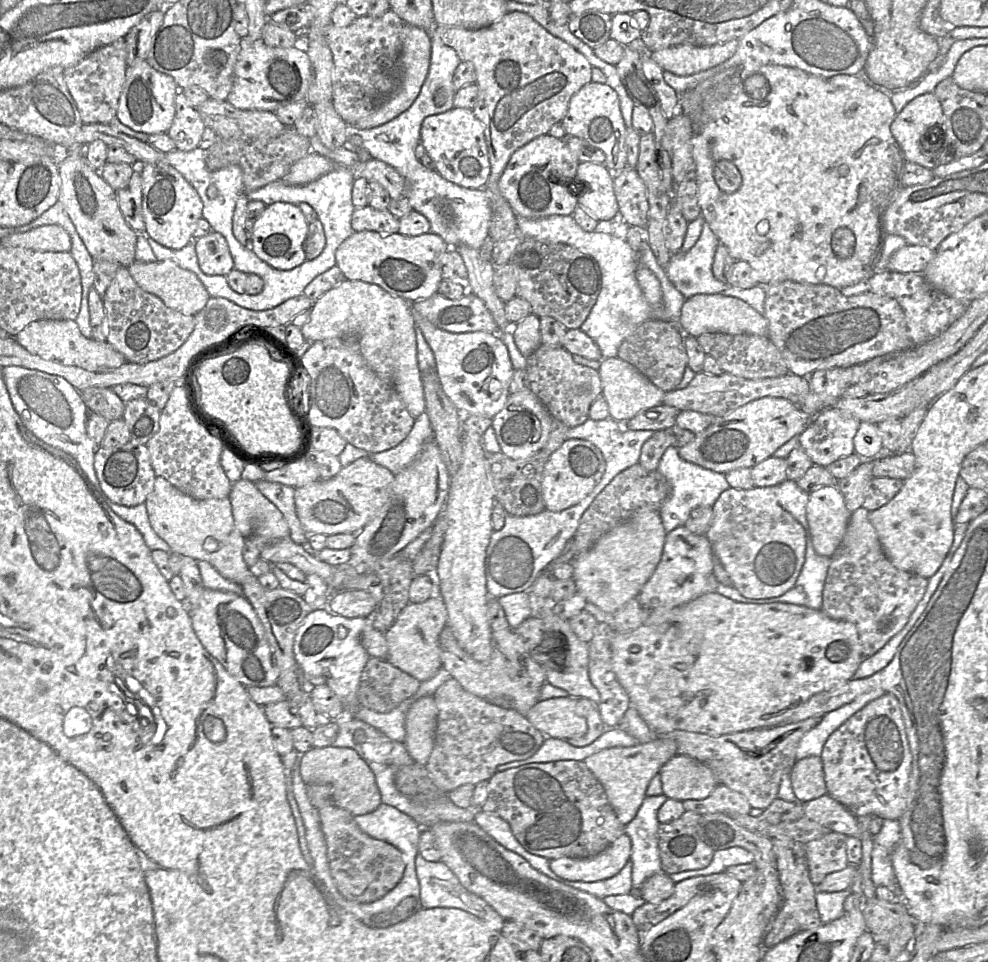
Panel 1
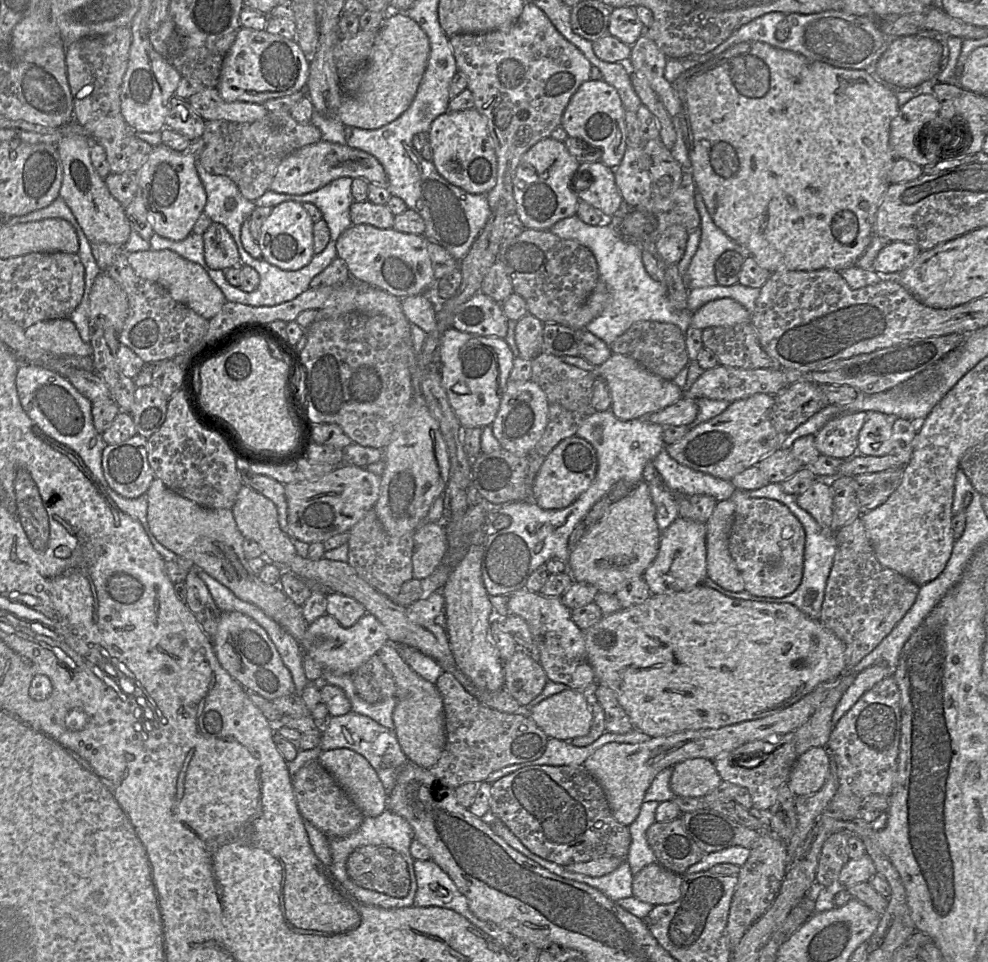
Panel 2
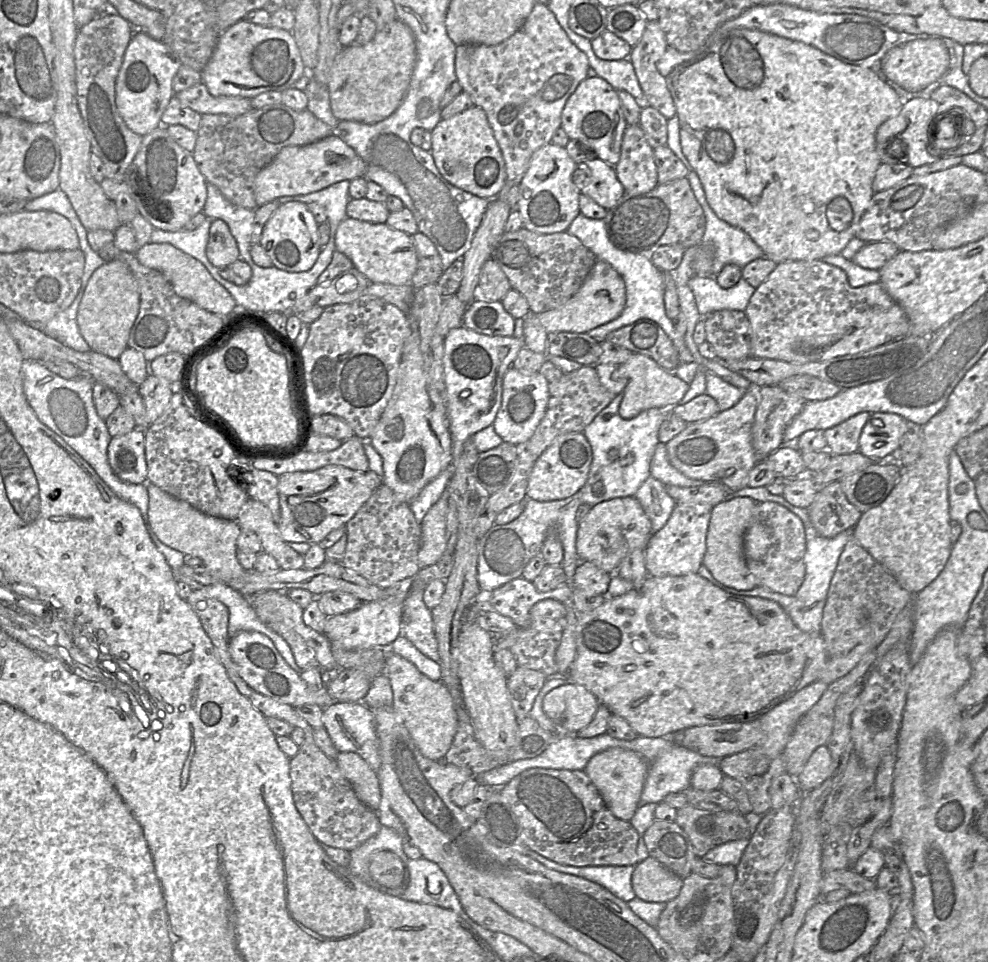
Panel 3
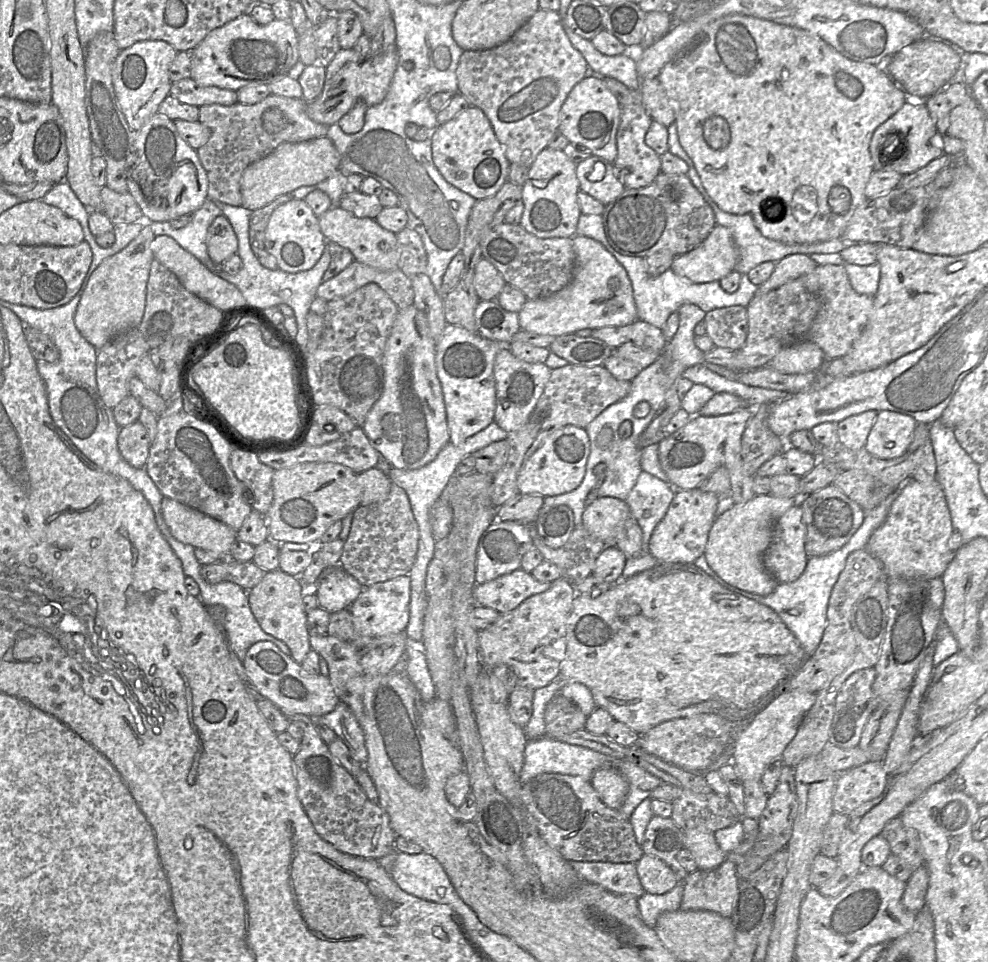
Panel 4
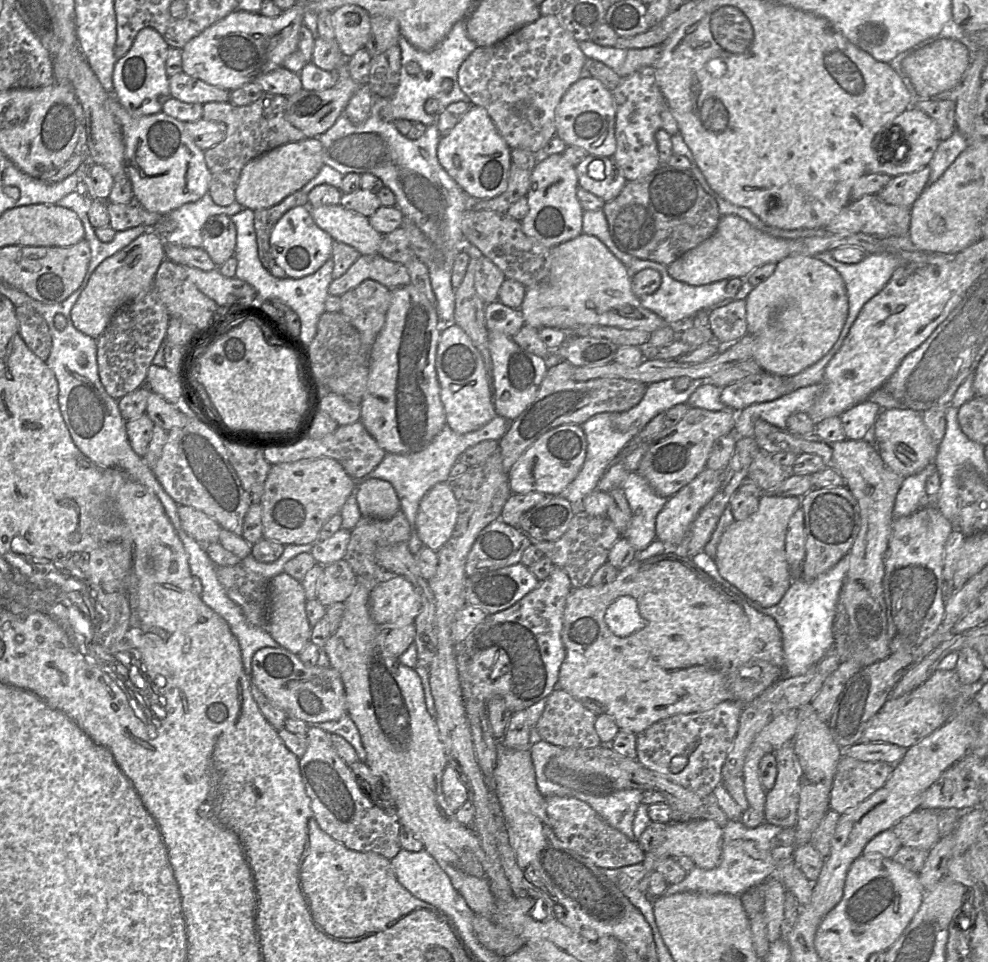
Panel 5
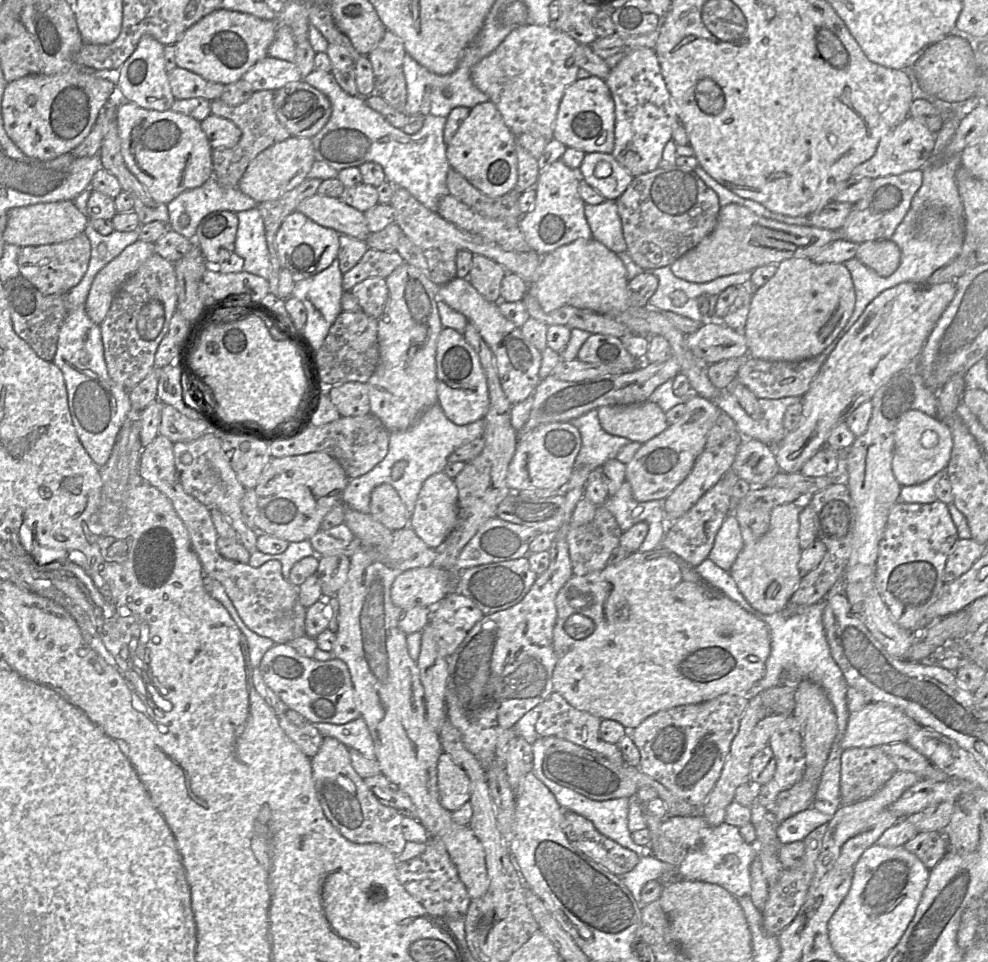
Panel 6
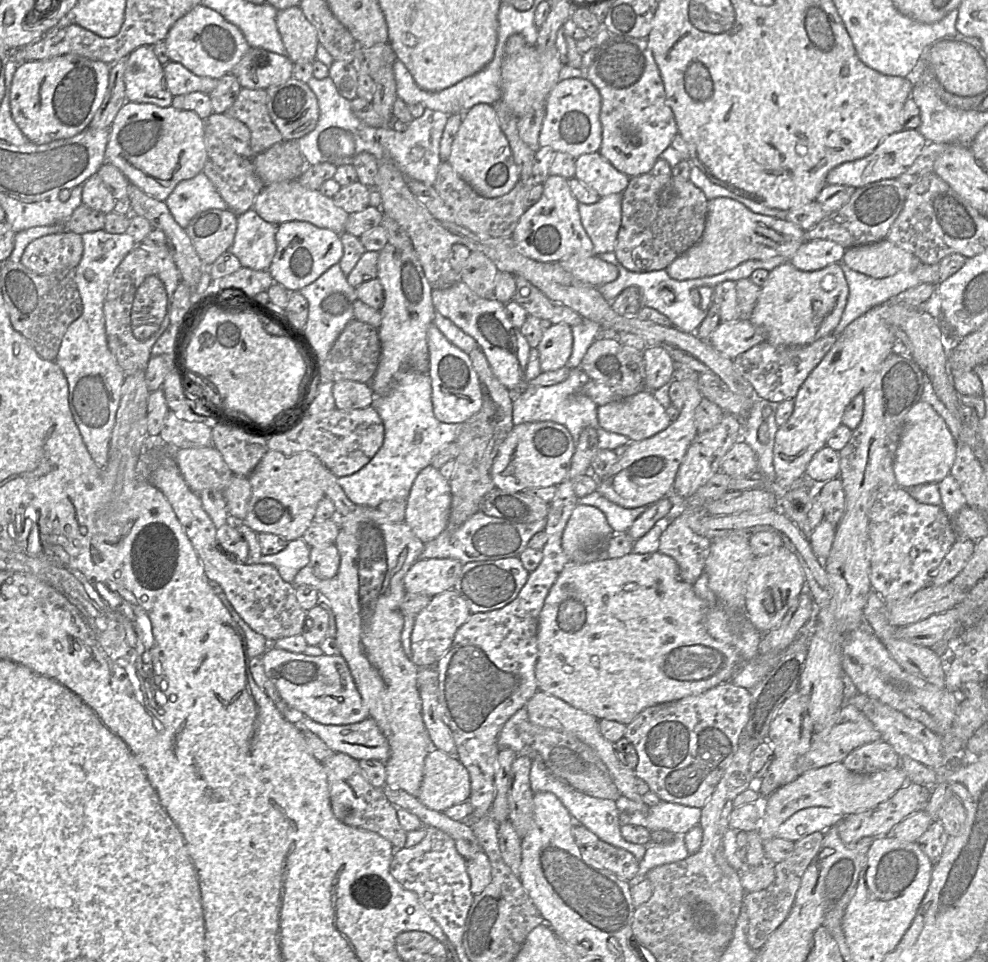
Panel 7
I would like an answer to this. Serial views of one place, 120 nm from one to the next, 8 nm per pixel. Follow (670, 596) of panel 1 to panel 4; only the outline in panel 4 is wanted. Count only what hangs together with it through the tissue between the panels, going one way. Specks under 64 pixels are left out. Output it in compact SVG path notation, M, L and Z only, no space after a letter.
M698 487L676 490L665 516L653 530L645 551L661 563L693 563L704 553L710 529L716 519L719 499L717 494L702 491Z

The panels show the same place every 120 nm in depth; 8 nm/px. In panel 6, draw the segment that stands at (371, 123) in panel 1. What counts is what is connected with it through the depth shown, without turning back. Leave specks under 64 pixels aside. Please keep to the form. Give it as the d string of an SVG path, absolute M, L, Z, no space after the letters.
M303 80L272 92L276 116L291 137L311 139L331 116L329 99Z

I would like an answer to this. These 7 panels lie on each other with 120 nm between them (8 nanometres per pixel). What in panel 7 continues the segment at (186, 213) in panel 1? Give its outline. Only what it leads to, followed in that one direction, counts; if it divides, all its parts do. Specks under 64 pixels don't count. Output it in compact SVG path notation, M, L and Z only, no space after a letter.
M127 101L116 114L110 127L105 150L106 162L119 169L130 184L159 201L165 201L176 186L203 171L207 160L205 120L195 112L179 110L171 105L159 107L148 103Z

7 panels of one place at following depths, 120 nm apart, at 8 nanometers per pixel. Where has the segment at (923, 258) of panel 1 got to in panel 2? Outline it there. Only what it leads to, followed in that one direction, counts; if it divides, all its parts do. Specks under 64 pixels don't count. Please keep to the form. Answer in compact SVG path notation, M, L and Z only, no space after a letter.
M892 241L878 253L873 270L877 273L899 273L910 266L921 251L916 244Z

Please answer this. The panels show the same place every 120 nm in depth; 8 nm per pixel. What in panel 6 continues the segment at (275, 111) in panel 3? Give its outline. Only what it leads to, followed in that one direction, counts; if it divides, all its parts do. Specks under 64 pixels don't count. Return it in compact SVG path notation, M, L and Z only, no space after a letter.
M268 90L254 91L248 100L237 106L229 106L219 99L211 101L211 114L232 121L241 131L240 140L234 147L212 150L213 177L222 187L238 187L246 168L259 153L291 137L279 122L273 101L274 92Z

